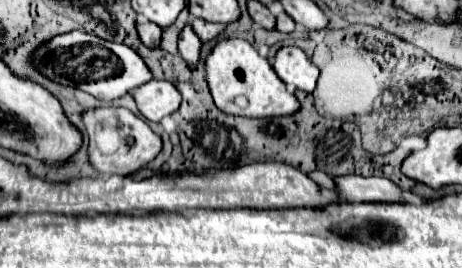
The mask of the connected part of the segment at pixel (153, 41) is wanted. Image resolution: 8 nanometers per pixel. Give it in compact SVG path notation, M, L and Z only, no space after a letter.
M150 21L146 23L138 23L138 37L146 47L158 47L160 45L160 37L162 37L162 29L158 25L152 25Z

